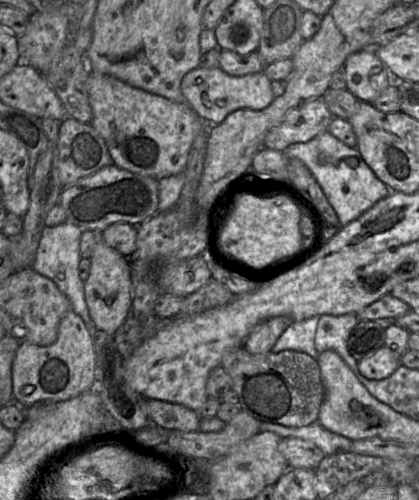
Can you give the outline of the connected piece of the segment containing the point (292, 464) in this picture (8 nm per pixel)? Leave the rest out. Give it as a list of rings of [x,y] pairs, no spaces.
[[[298,437],[282,438],[278,449],[285,458],[289,468],[315,470],[325,457],[323,451],[314,443]]]

